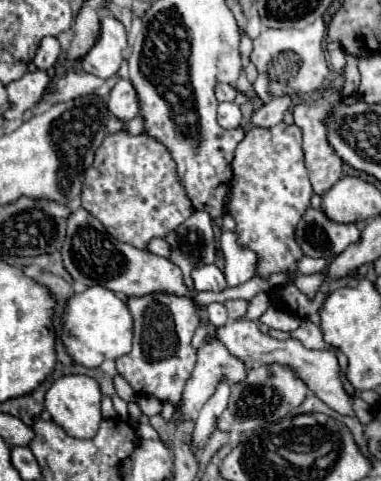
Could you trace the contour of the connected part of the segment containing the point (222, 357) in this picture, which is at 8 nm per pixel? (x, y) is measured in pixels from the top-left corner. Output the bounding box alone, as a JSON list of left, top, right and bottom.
[166,329,246,427]

